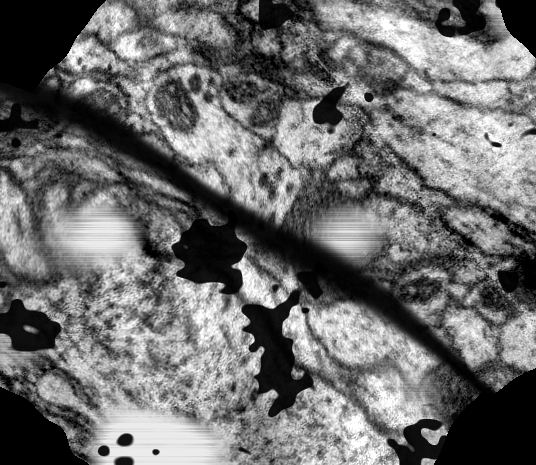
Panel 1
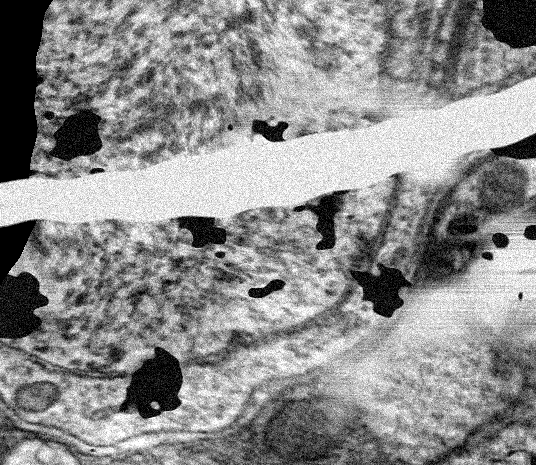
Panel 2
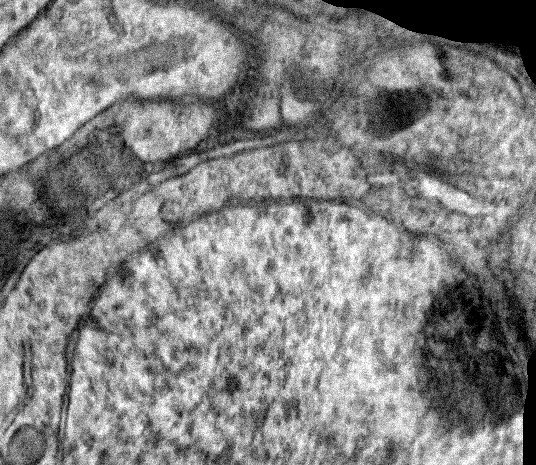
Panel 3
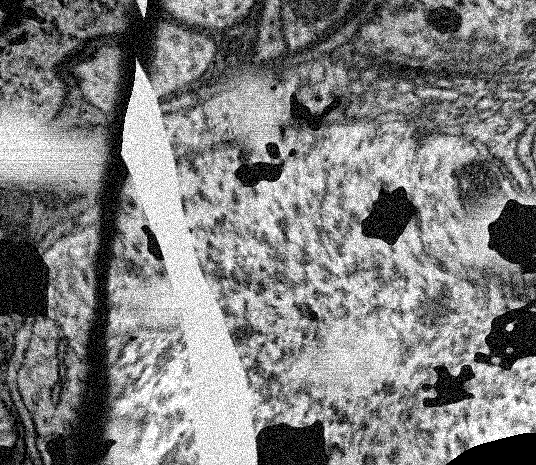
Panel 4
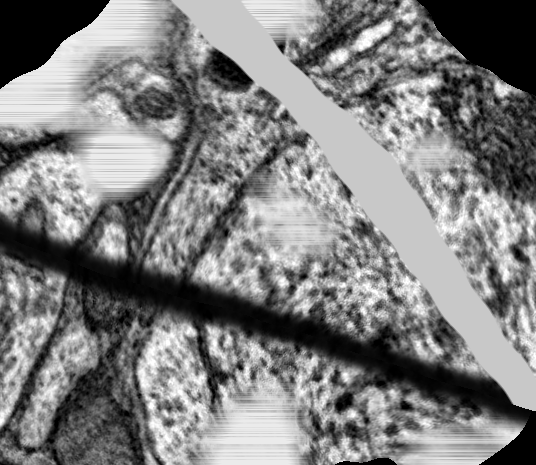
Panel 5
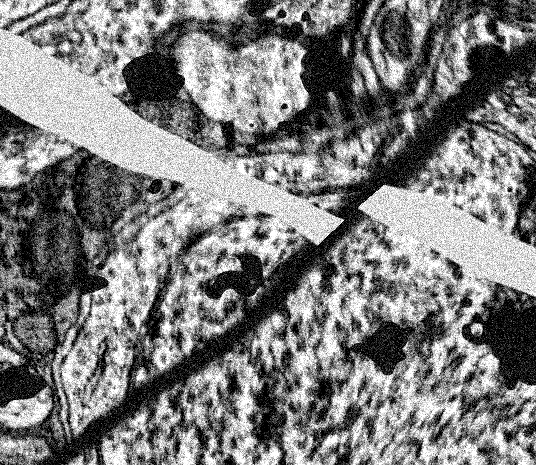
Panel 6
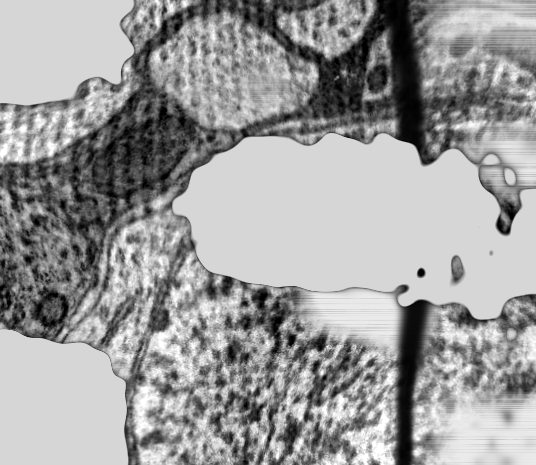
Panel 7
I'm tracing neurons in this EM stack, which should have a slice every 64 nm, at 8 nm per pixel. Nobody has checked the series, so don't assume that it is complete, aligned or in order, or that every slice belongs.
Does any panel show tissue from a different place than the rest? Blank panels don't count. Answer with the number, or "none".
1

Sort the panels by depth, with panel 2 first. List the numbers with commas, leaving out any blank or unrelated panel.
2, 7, 4, 6, 3, 5

